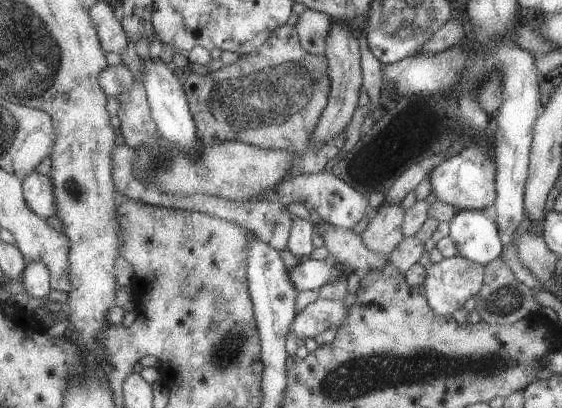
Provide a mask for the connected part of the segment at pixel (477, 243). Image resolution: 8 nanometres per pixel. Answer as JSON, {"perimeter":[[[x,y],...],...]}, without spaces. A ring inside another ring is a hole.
{"perimeter":[[[461,209],[455,213],[450,222],[450,237],[455,241],[458,254],[485,266],[501,254],[503,238],[496,221],[485,215],[484,209]]]}

